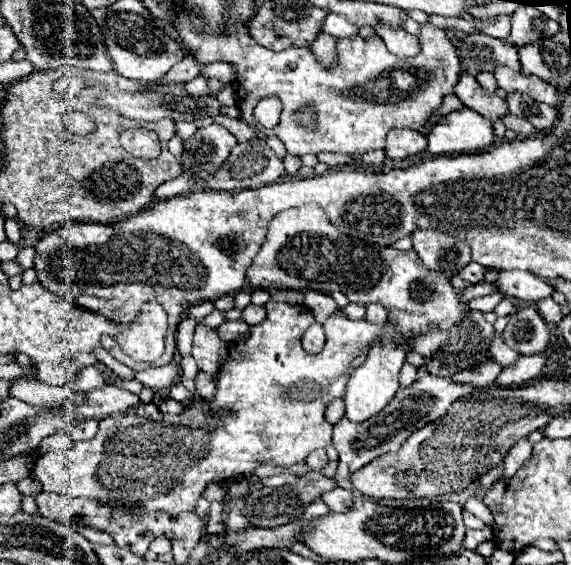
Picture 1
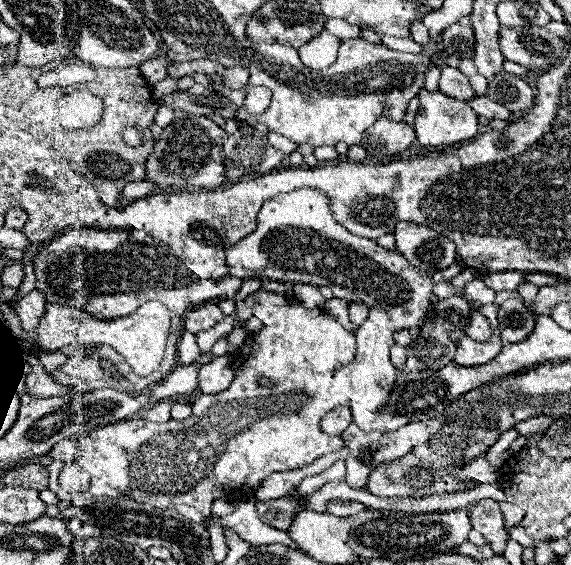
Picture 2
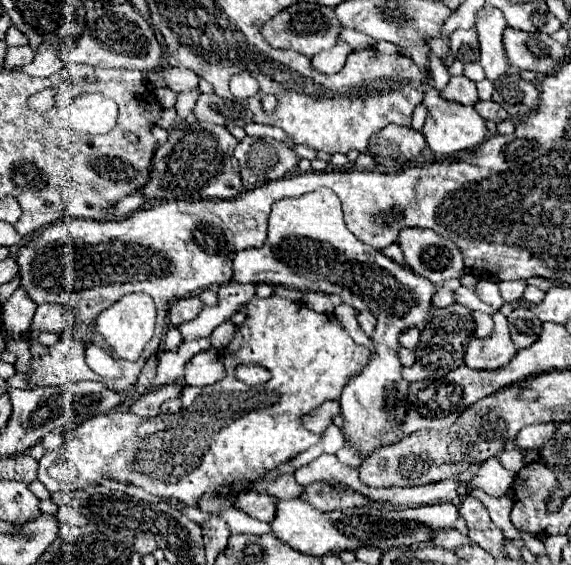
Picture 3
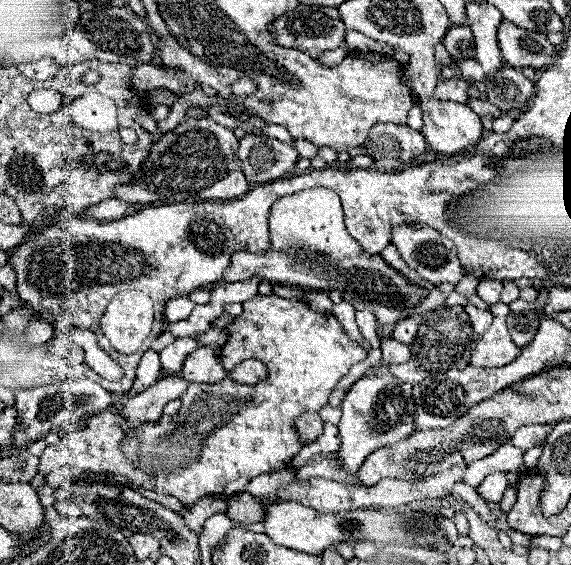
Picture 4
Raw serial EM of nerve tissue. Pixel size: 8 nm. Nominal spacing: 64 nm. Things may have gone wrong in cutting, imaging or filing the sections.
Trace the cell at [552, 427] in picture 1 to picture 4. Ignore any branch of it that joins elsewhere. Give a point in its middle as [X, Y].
[527, 437]

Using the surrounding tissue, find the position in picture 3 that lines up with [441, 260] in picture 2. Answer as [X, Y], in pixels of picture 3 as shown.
[451, 267]

